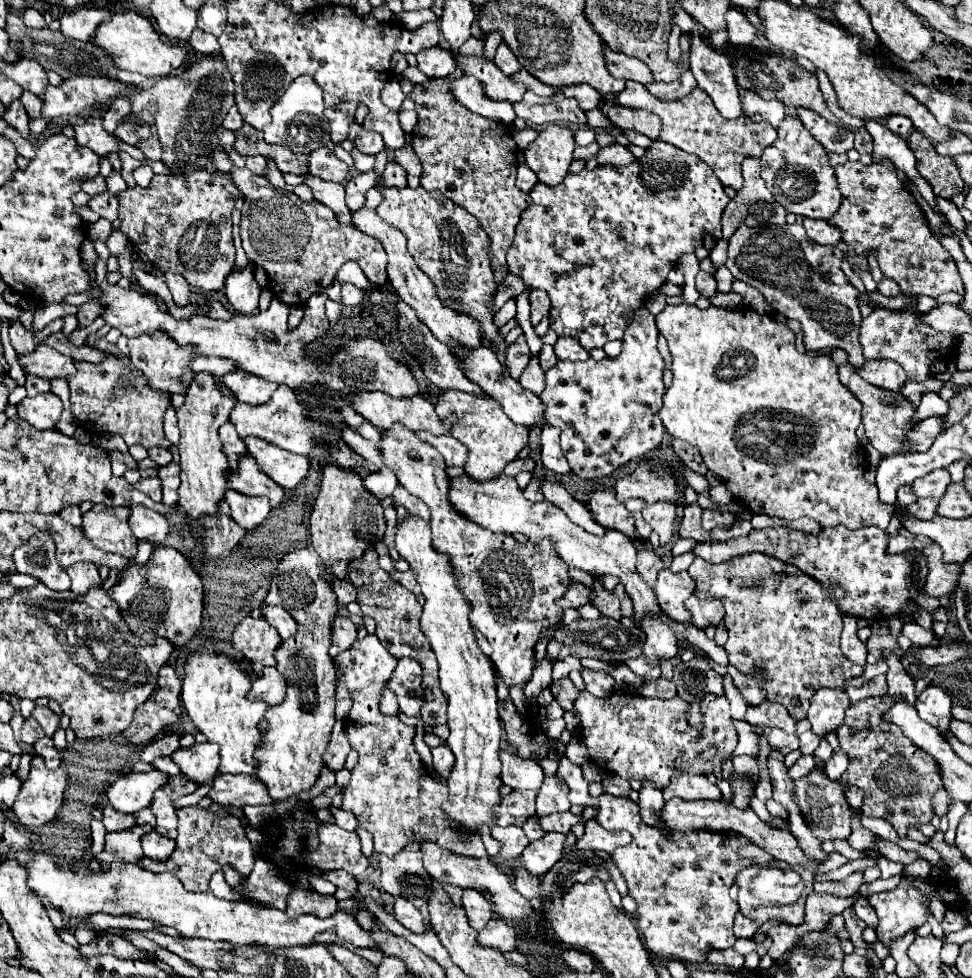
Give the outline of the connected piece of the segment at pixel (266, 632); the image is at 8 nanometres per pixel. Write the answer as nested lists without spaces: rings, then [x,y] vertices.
[[[246,616],[232,634],[232,644],[238,650],[238,656],[250,662],[254,676],[260,676],[262,668],[276,664],[272,654],[280,642],[282,638],[276,628],[272,628],[264,618],[254,620]]]

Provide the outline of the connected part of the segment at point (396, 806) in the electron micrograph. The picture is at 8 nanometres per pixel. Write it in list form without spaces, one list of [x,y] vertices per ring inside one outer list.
[[[368,634],[366,638],[356,640],[356,644],[352,644],[350,650],[336,656],[334,662],[336,666],[340,666],[346,686],[354,700],[354,706],[346,716],[344,724],[350,746],[358,752],[358,764],[352,768],[352,780],[342,790],[342,808],[352,812],[358,818],[358,824],[372,832],[374,850],[394,856],[408,842],[430,840],[460,856],[488,856],[478,831],[466,829],[471,835],[467,841],[461,841],[458,834],[461,825],[448,820],[448,816],[440,812],[440,804],[444,804],[448,788],[444,784],[436,784],[428,776],[428,770],[422,768],[422,760],[414,748],[416,730],[402,724],[396,716],[384,716],[378,708],[378,698],[384,690],[384,684],[390,680],[398,660],[388,654],[388,650],[380,644],[376,636]]]

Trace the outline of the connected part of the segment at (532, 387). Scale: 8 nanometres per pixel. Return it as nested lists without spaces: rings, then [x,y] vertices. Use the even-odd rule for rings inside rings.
[[[532,358],[528,368],[524,370],[522,378],[520,378],[520,386],[534,392],[536,396],[540,396],[540,392],[544,392],[544,370],[538,364],[538,358]]]

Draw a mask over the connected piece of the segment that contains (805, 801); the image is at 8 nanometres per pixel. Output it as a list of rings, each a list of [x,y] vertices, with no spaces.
[[[812,770],[810,776],[800,778],[794,784],[796,788],[792,788],[792,792],[796,792],[796,802],[800,804],[800,812],[804,812],[804,820],[808,820],[808,828],[818,840],[826,842],[850,836],[850,806],[842,782],[830,780],[824,774],[824,770]]]

